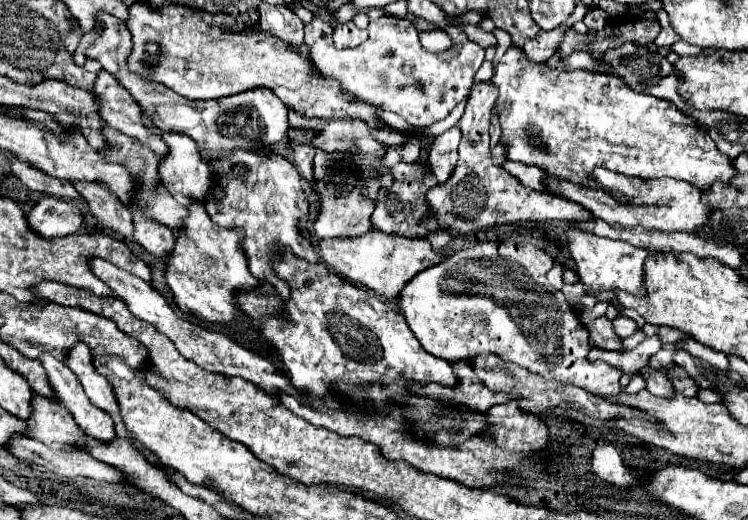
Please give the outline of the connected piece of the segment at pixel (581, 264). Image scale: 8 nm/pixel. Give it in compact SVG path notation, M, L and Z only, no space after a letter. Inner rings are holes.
M570 225L566 229L566 237L568 237L570 255L576 261L578 277L586 285L586 293L600 291L600 289L606 289L606 291L622 289L622 291L632 293L632 295L644 295L646 293L644 291L644 269L642 269L642 263L648 257L646 249L634 247L626 241L598 237L590 231L582 231L576 225Z

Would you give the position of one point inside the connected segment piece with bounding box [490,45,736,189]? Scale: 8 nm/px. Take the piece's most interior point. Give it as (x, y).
(585, 118)

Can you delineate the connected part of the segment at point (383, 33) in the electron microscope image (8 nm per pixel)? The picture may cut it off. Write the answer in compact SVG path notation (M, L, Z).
M382 15L378 21L370 21L370 37L354 49L334 48L333 32L333 28L319 18L304 27L304 45L310 47L316 71L340 81L340 85L344 85L356 99L372 101L372 105L394 111L410 125L418 127L430 127L436 121L446 119L450 111L468 97L472 79L484 61L484 49L472 41L462 47L454 45L452 53L428 55L420 45L416 27L408 19L392 15Z

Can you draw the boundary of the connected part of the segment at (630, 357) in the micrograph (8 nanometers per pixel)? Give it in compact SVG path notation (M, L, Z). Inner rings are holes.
M654 337L654 339L642 341L636 349L624 351L624 353L620 353L620 351L606 351L606 349L600 349L600 347L592 347L590 353L588 353L588 359L590 361L606 361L610 365L616 365L624 373L632 375L632 373L638 373L646 365L646 361L656 351L660 351L660 349L662 349L662 341L658 337Z

